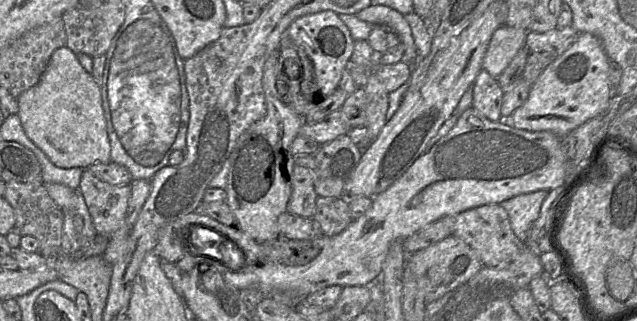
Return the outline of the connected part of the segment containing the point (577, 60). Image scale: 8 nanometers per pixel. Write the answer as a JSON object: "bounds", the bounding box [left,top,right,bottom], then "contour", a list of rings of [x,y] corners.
{"bounds":[504,33,612,137],"contour":[[[580,33],[563,54],[545,67],[531,86],[525,103],[504,121],[518,129],[550,131],[559,137],[564,137],[601,113],[612,96],[609,57],[596,36]]]}

